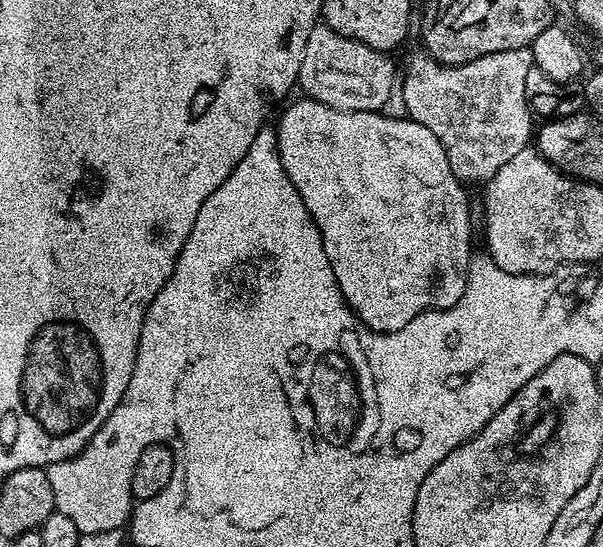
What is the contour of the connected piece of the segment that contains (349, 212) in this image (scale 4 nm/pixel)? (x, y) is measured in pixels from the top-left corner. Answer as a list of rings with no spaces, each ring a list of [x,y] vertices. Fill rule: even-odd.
[[[299,97],[299,102],[294,102],[278,118],[276,133],[278,136],[278,159],[292,184],[300,192],[304,204],[310,213],[310,219],[316,224],[320,232],[320,240],[324,244],[324,252],[328,256],[328,264],[332,264],[332,272],[336,276],[336,284],[342,293],[342,299],[347,306],[357,314],[370,330],[376,330],[380,334],[391,334],[393,330],[404,328],[408,320],[420,316],[425,310],[447,310],[464,296],[466,279],[472,265],[472,253],[470,254],[470,202],[464,191],[463,183],[452,172],[448,164],[448,156],[424,128],[424,124],[411,122],[409,117],[389,118],[388,115],[372,110],[337,110],[328,104],[320,104],[314,98]]]

